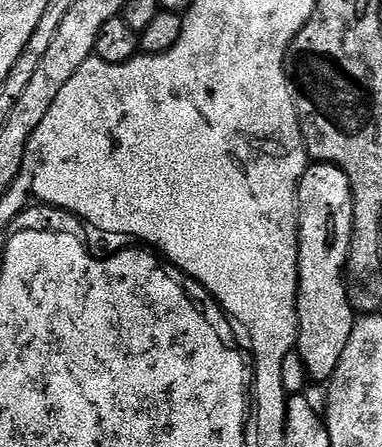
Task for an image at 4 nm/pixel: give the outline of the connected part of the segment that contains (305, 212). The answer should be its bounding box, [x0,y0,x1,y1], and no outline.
[296,162,356,384]

